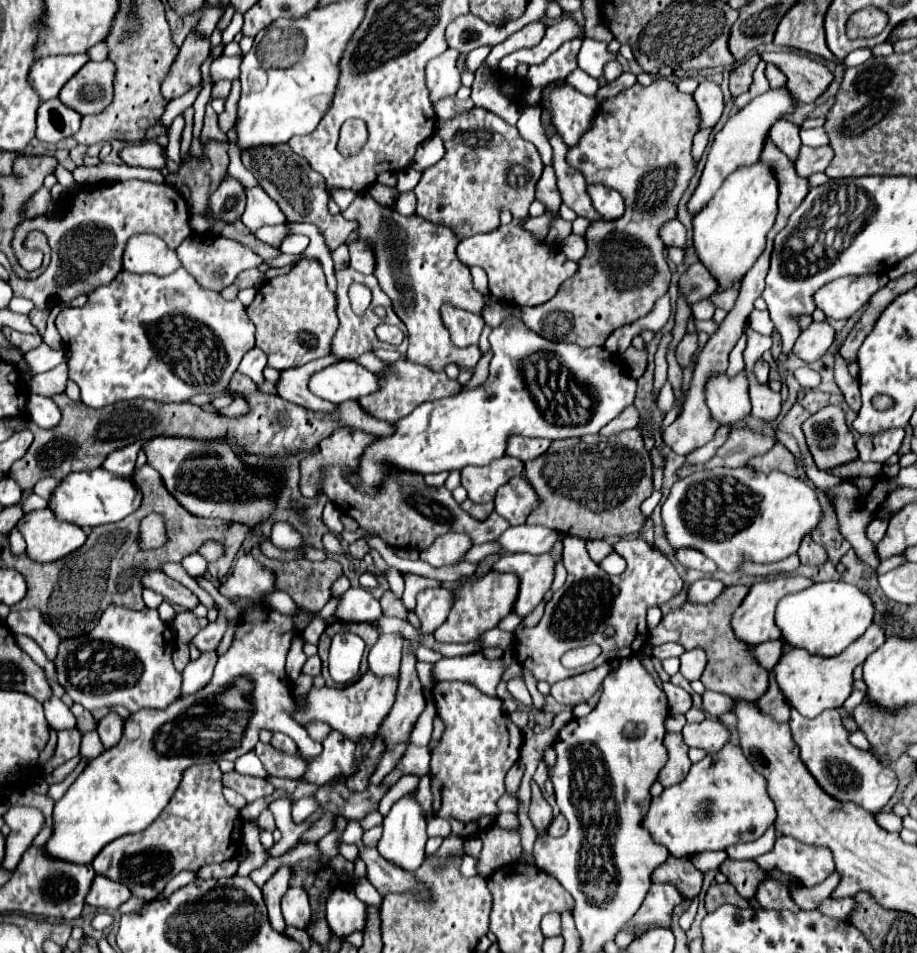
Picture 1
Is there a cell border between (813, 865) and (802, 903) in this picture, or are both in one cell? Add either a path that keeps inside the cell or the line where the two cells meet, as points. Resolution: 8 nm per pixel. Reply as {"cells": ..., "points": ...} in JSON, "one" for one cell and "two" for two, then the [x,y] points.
{"cells":"two","points":[[795,885],[811,888],[822,883],[829,875],[836,872]]}

